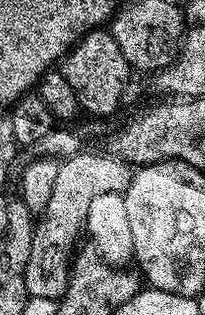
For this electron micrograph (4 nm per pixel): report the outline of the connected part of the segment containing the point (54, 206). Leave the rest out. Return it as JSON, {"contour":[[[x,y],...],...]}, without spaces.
{"contour":[[[80,152],[61,162],[51,197],[36,219],[31,240],[31,256],[25,261],[25,293],[29,298],[61,299],[69,283],[69,268],[78,249],[77,241],[85,234],[87,211],[95,196],[103,192],[124,192],[133,179],[134,167],[116,156]]]}

